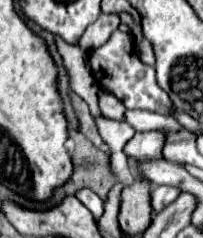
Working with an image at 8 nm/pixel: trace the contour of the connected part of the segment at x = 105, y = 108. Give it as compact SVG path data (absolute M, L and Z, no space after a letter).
M100 89L98 91L98 105L100 105L100 111L104 117L110 117L110 119L120 119L124 117L124 111L126 107L106 89Z

